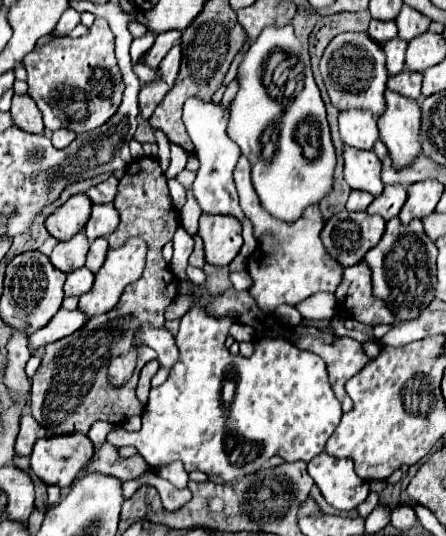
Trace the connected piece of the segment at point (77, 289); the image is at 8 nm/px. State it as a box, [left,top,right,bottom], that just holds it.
[65,268,93,296]

